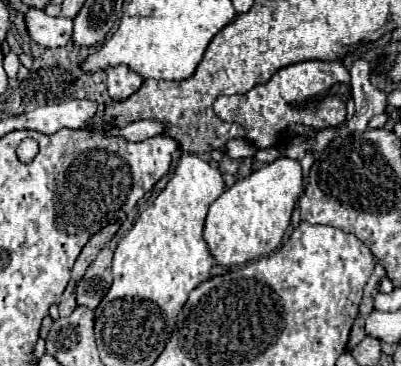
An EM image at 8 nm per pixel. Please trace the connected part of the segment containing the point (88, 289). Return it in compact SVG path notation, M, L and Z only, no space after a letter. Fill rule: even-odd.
M105 247L97 255L97 259L89 265L83 281L77 287L79 305L95 309L101 303L101 299L107 295L107 289L111 287L111 281L113 281L111 259L113 259L113 251L109 247Z

